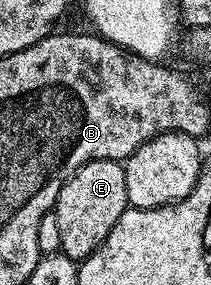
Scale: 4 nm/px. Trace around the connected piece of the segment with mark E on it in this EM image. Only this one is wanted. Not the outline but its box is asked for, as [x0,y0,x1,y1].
[54,161,129,261]

